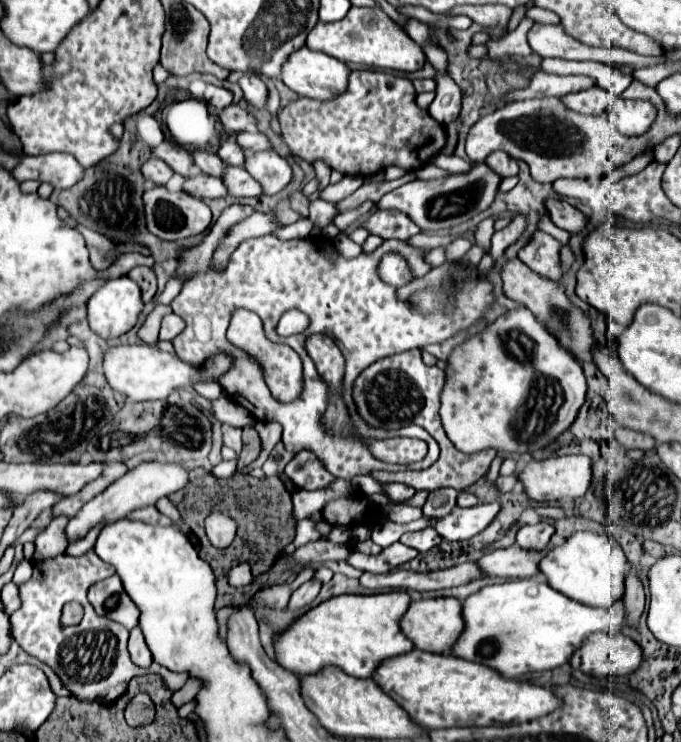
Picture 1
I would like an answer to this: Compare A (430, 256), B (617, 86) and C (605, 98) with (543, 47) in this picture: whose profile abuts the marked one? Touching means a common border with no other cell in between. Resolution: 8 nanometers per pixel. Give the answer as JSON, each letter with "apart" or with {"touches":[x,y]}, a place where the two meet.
{"A":"apart","B":{"touches":[574,60]},"C":"apart"}

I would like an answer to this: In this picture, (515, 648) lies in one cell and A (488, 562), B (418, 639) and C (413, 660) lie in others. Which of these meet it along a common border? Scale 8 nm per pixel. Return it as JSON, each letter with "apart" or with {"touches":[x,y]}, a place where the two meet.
{"A":{"touches":[520,577]},"B":{"touches":[462,628]},"C":{"touches":[484,665]}}

